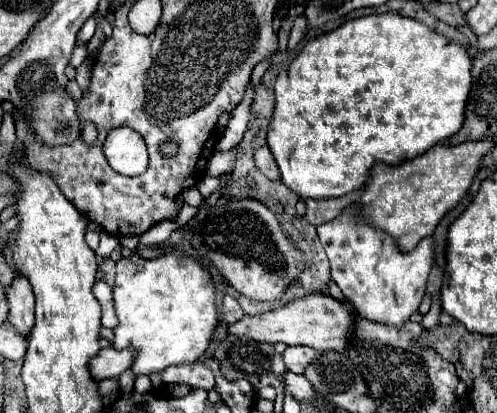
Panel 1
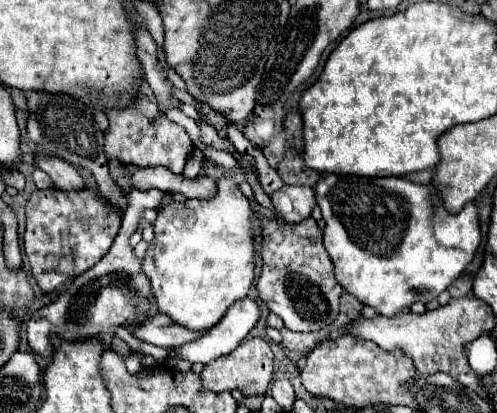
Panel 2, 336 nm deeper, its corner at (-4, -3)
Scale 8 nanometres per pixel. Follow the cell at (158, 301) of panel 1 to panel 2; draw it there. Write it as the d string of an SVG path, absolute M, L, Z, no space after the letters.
M233 177L217 181L217 193L211 199L187 199L185 203L173 201L157 213L153 223L155 239L143 257L143 271L151 279L151 289L161 313L169 315L177 325L191 331L203 331L217 325L225 311L237 301L247 297L255 281L255 247L249 199L241 193Z

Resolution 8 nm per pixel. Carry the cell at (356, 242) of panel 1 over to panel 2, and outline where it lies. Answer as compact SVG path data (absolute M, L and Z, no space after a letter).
M323 175L315 187L317 205L325 219L323 245L335 265L335 277L341 287L363 305L377 309L385 317L401 313L415 301L429 303L439 297L473 261L481 245L479 211L469 201L457 215L443 207L443 199L433 185L417 185L407 177L357 177Z

